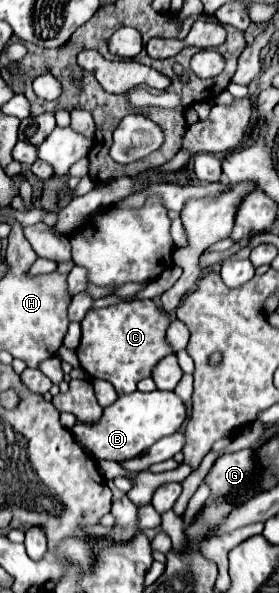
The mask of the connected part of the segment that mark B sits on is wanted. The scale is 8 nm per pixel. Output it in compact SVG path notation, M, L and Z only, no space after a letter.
M135 390L131 394L119 396L111 406L107 406L99 422L93 424L77 422L71 428L71 434L75 436L79 446L95 460L125 462L139 456L143 450L155 444L155 440L177 432L183 420L185 420L185 406L173 392L153 390L149 394L143 394Z

